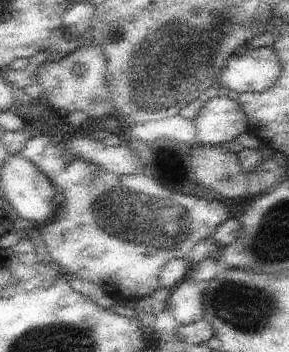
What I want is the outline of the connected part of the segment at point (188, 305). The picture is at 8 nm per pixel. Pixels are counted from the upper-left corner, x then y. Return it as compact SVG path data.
M184 280L178 283L178 286L173 291L169 292L169 296L167 304L171 305L171 314L180 327L203 318L205 306L198 283Z

